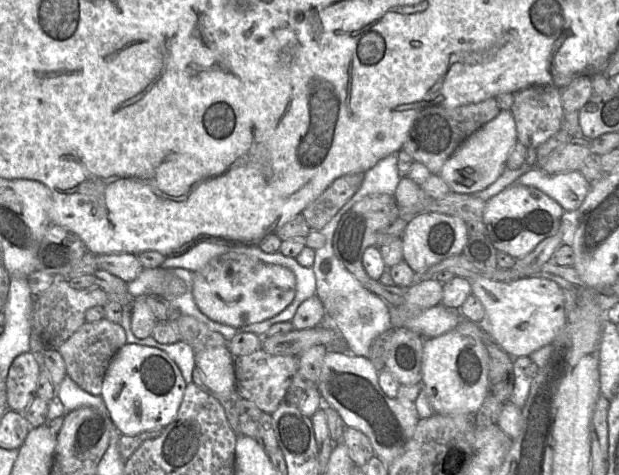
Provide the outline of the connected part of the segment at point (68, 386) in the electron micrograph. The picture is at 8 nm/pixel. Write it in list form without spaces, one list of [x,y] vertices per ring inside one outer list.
[[[68,375],[59,385],[57,395],[48,402],[47,421],[66,415],[80,407],[93,407],[109,415],[107,406],[100,395],[93,395],[83,390]]]

